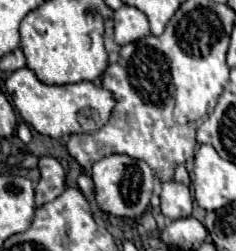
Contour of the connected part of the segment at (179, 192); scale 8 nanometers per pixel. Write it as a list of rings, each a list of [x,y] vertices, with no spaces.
[[[175,180],[165,182],[161,190],[161,212],[165,218],[171,220],[189,218],[193,212],[193,198],[189,186],[179,184]]]

